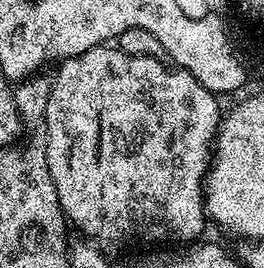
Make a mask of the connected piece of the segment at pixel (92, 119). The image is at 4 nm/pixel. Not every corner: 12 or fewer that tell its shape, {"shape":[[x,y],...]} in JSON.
{"shape":[[116,46],[52,82],[47,168],[105,249],[206,225],[217,93]]}

